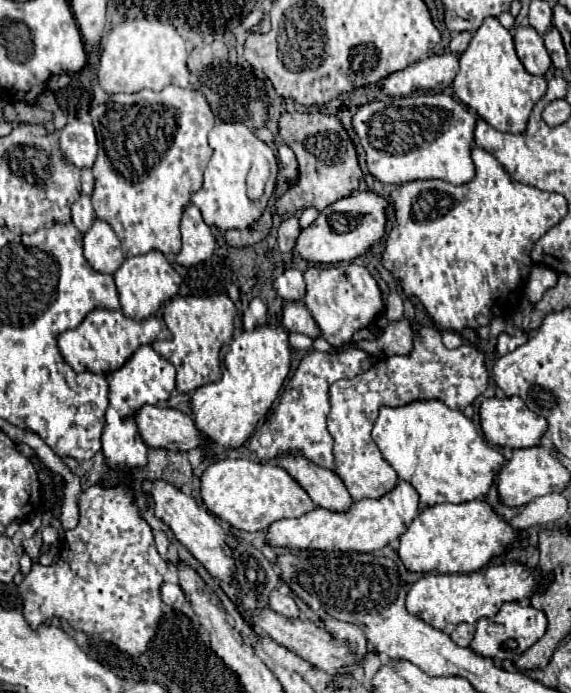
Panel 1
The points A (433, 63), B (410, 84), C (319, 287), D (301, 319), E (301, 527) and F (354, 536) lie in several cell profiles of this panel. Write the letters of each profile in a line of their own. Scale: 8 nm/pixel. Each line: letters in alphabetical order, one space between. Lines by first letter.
A B
C
D
E F

